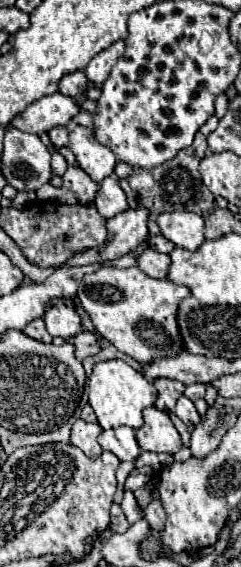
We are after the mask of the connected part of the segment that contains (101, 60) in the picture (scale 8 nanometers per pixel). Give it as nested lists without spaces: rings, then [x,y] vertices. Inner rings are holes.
[[[118,40],[118,42],[114,42],[110,48],[106,48],[104,52],[96,54],[96,56],[88,62],[88,66],[86,66],[86,70],[84,70],[86,76],[88,76],[88,80],[94,82],[96,86],[100,86],[102,82],[106,82],[106,78],[110,76],[112,66],[114,66],[116,60],[124,54],[124,48],[126,48],[124,40]]]

